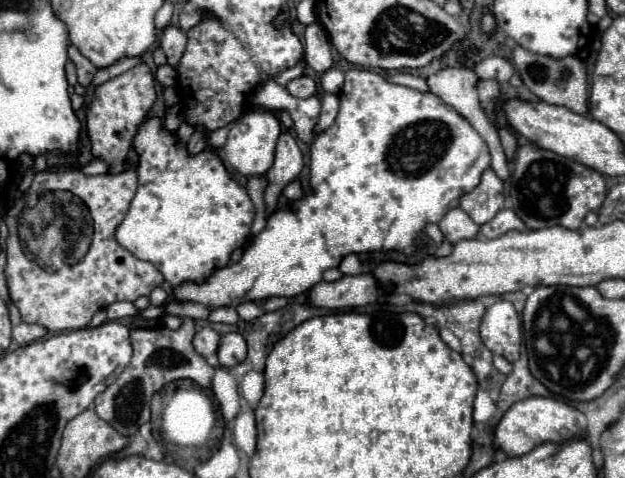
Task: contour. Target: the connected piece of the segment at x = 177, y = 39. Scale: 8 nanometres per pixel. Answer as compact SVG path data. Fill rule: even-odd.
M166 27L162 37L160 37L160 47L168 57L168 65L176 67L176 63L180 61L184 49L186 49L186 35L182 29L178 27Z

